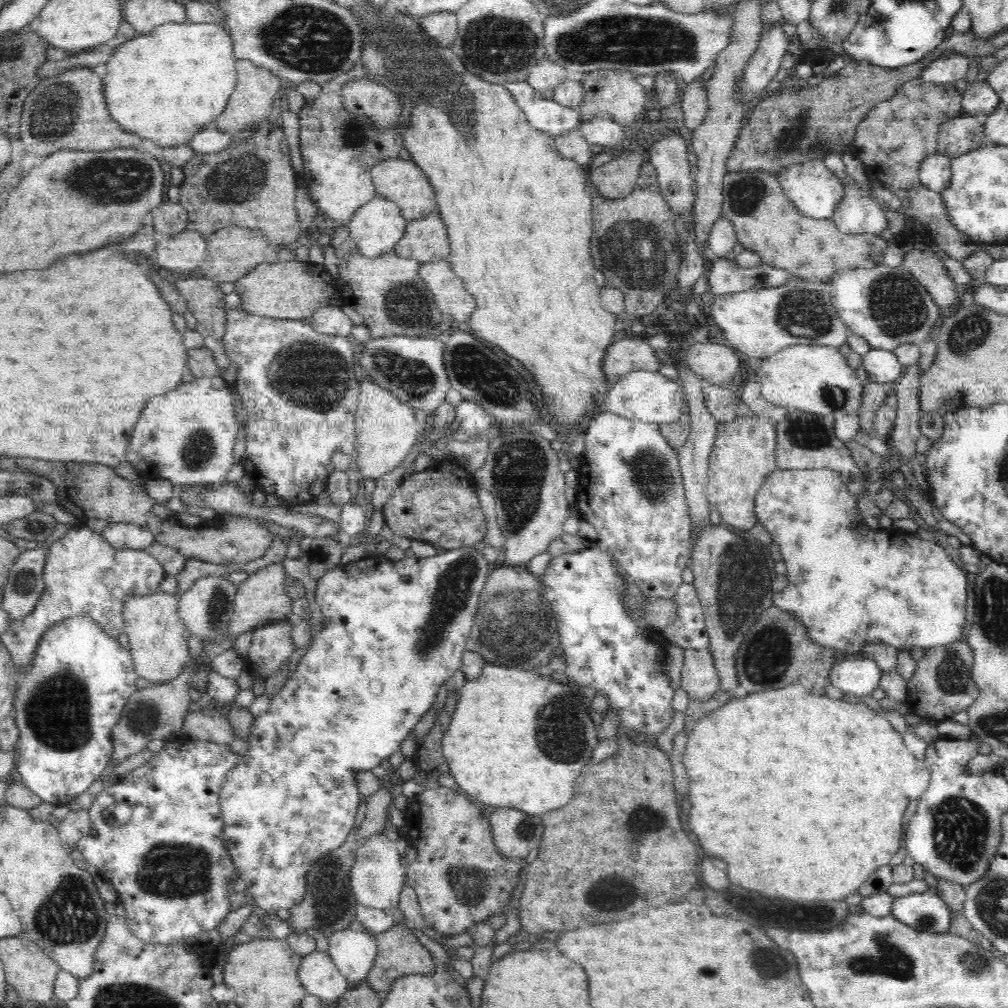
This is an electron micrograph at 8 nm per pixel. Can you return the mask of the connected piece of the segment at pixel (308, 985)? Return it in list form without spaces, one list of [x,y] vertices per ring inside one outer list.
[[[327,952],[302,956],[297,977],[308,994],[319,996],[327,1007],[332,1007],[350,987]]]

